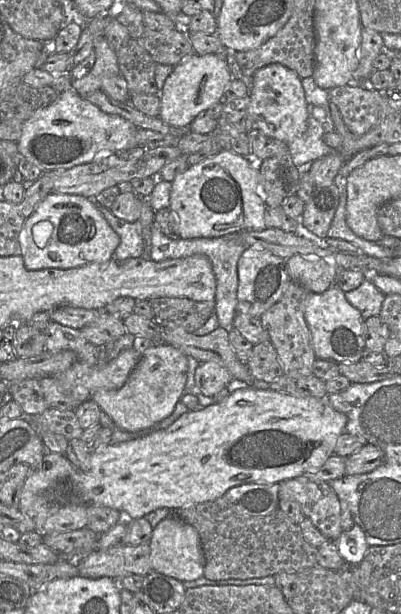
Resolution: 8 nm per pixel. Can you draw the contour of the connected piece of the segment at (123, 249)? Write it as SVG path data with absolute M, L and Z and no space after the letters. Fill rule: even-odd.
M95 198L89 199L97 205L108 224L120 237L120 243L114 251L113 257L117 259L140 257L143 254L144 241L138 220L127 222L119 219L108 208L100 205Z

